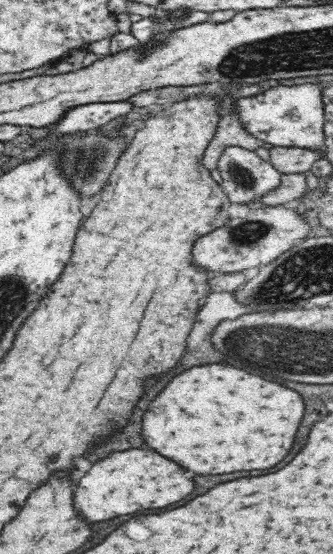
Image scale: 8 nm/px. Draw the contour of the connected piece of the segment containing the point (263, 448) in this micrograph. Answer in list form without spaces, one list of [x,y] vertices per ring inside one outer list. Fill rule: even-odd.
[[[208,364],[194,366],[166,384],[144,414],[142,434],[152,450],[172,458],[186,470],[196,474],[230,474],[242,470],[266,470],[282,462],[294,444],[302,418],[304,402],[296,390],[268,382],[234,366]]]

